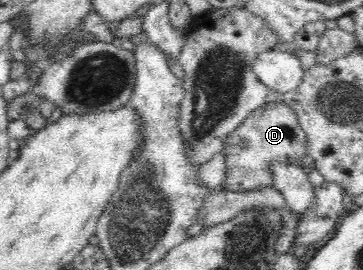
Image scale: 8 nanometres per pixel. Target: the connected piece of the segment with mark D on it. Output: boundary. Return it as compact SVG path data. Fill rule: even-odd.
M281 101L258 107L223 142L227 170L220 189L233 192L272 186L267 169L270 161L295 163L306 157L306 134L298 124L296 113Z

